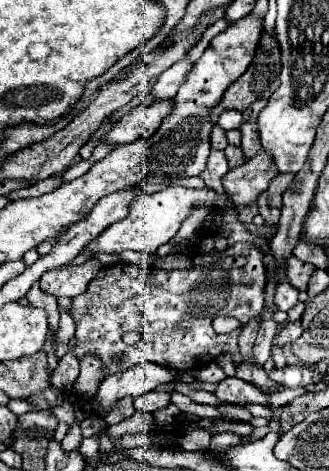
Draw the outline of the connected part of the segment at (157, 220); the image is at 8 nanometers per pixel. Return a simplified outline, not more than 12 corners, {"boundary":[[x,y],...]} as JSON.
{"boundary":[[167,186],[137,198],[129,216],[83,248],[155,254],[177,234],[193,204],[213,190]]}

